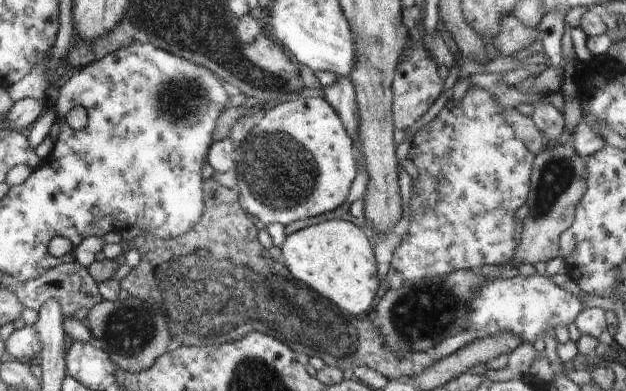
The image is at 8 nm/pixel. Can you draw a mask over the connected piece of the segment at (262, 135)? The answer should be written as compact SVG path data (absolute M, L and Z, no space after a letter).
M308 93L300 95L300 97L290 102L275 103L273 108L264 111L258 123L247 133L247 136L236 147L238 166L234 173L237 179L236 188L239 191L239 200L242 209L261 226L265 227L271 223L281 223L283 226L290 225L292 221L304 221L304 219L312 219L312 217L320 217L328 211L333 211L347 200L350 186L357 174L357 161L354 154L354 145L352 138L346 131L340 116L336 110L324 99L322 94Z

